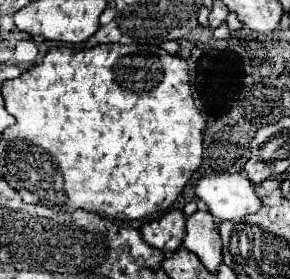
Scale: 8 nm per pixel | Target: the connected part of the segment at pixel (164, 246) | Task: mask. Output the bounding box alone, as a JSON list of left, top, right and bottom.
[141,209,185,253]

